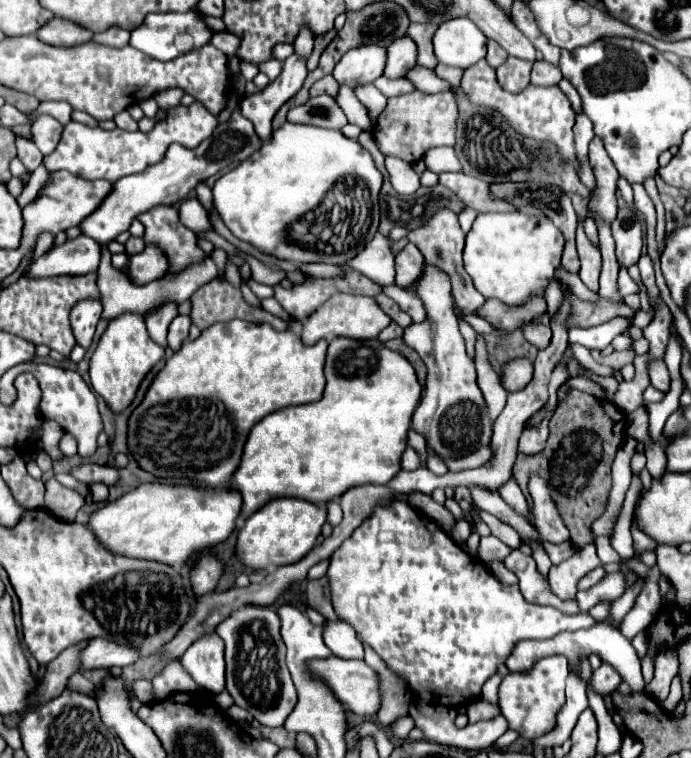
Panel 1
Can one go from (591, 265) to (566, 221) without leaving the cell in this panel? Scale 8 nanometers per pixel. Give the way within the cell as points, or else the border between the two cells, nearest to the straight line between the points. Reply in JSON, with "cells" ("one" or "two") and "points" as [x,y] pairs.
{"cells":"two","points":[[579,217],[577,230],[575,233],[575,245],[577,248],[581,264],[579,274]]}

